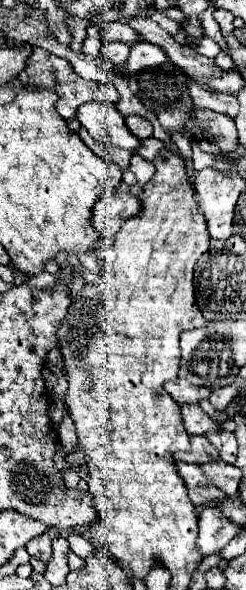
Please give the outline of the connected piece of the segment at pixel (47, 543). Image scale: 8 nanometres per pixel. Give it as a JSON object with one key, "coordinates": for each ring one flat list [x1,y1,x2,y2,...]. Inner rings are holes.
{"coordinates":[[41,534,41,536,33,538,29,542,29,548,31,548,31,556,35,556,43,562,51,560,51,538,49,538,49,534]]}

